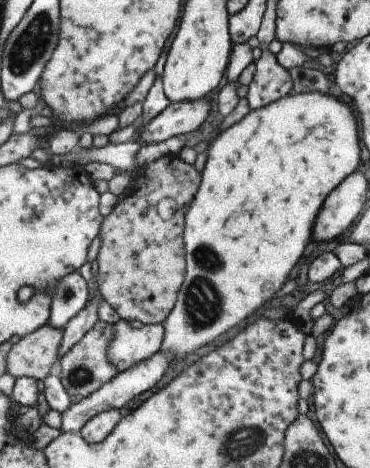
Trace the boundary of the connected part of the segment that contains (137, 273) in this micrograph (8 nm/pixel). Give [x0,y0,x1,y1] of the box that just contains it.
[96,154,200,325]

